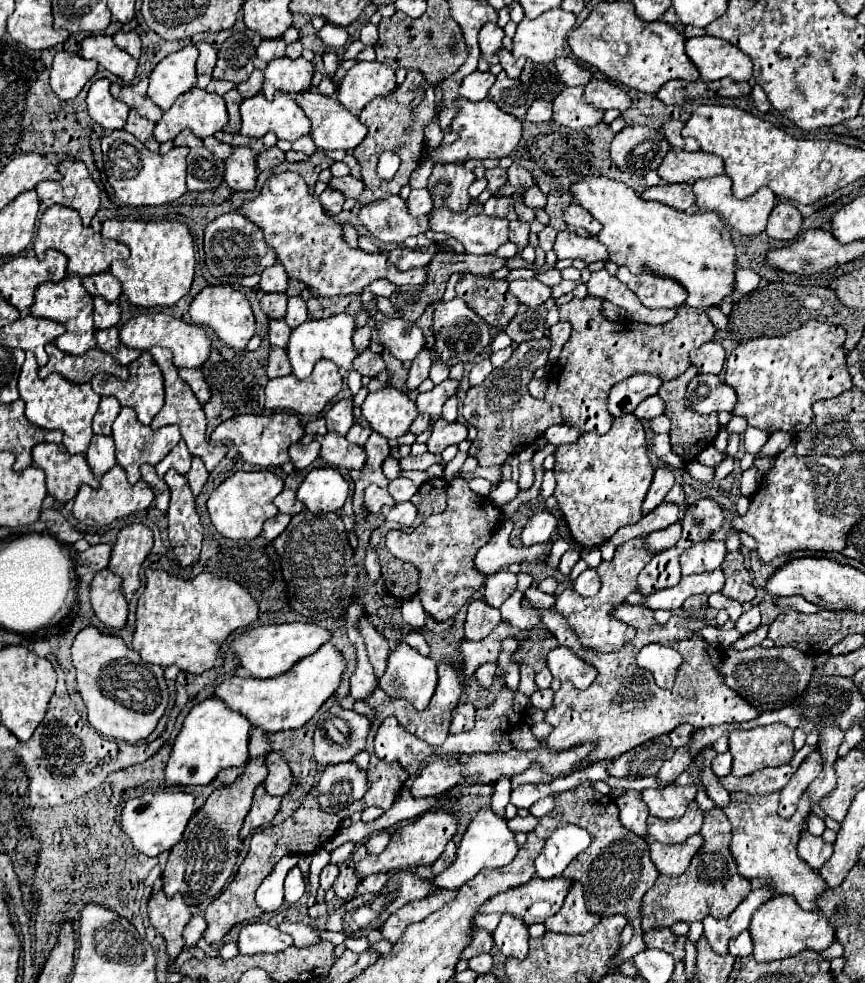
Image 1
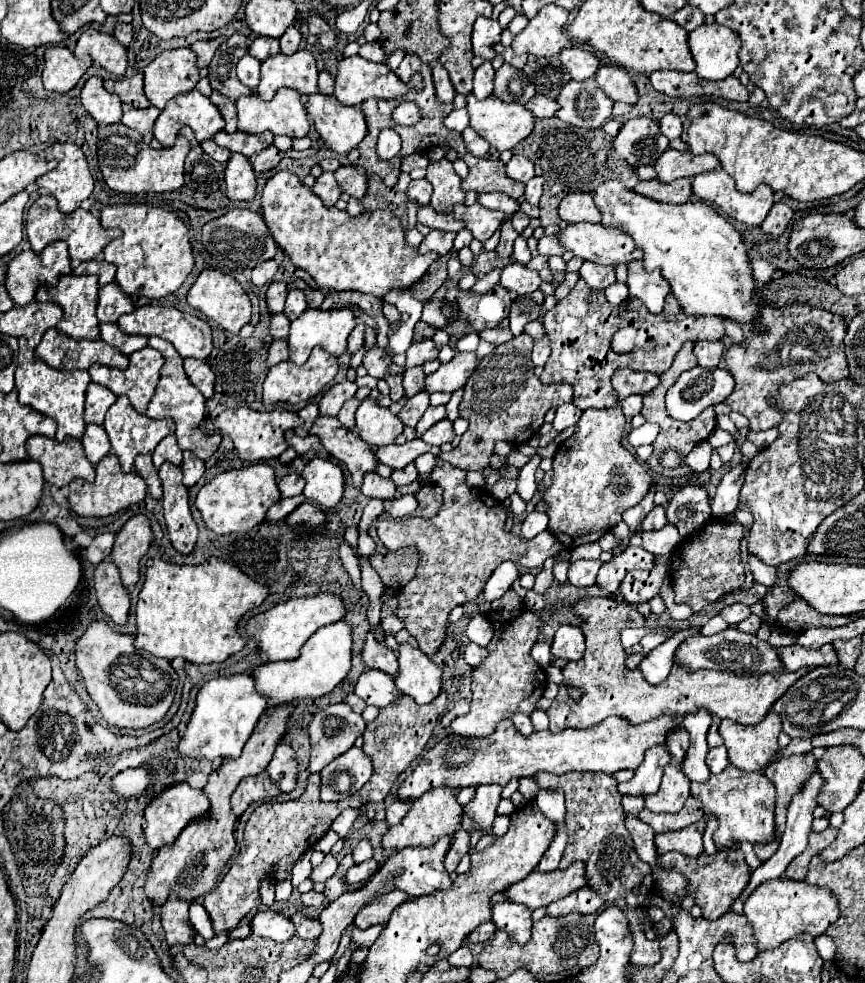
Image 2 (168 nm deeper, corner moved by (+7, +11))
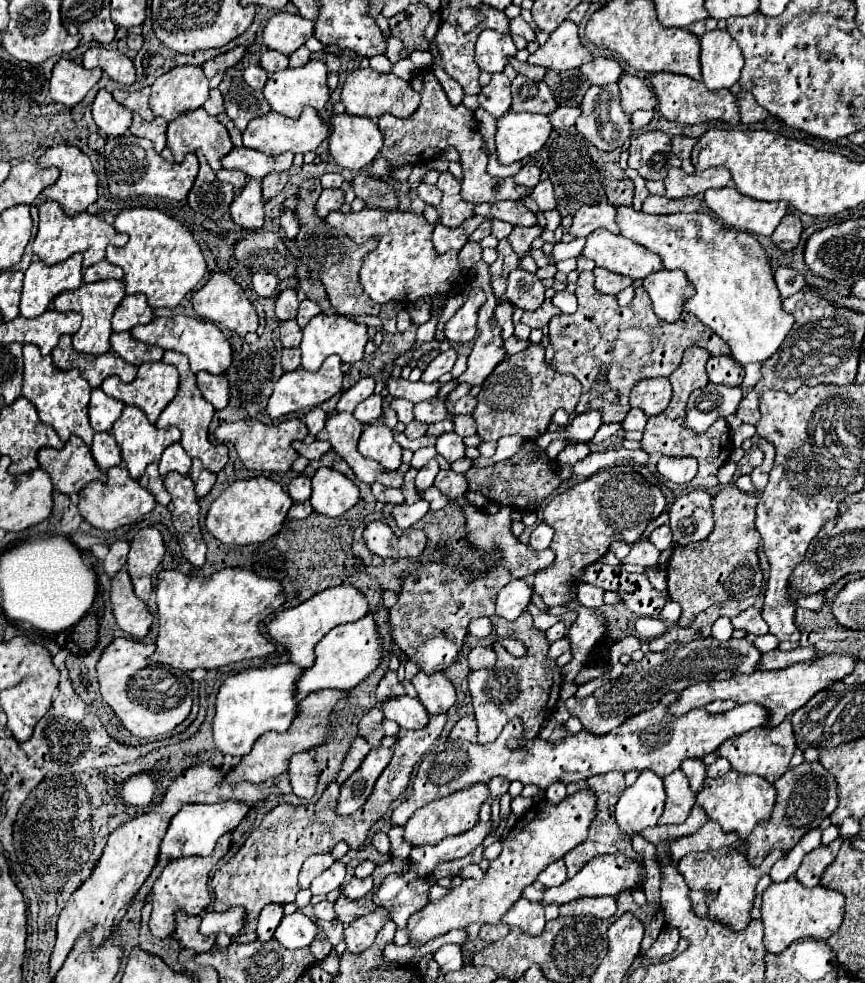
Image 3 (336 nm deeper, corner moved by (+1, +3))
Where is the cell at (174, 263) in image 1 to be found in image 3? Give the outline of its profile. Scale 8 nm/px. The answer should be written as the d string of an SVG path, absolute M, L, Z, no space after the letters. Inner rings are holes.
M155 208L123 210L115 218L115 230L125 232L129 242L123 248L109 246L107 260L125 272L127 294L145 294L151 308L173 308L189 290L193 290L205 274L205 258L193 234L175 218Z

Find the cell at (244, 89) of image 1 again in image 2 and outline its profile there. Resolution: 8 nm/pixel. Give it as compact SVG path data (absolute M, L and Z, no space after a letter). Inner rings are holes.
M245 54L239 64L237 64L237 76L239 80L249 86L251 90L257 90L257 84L259 84L259 66L261 62L257 58L253 58L251 54Z

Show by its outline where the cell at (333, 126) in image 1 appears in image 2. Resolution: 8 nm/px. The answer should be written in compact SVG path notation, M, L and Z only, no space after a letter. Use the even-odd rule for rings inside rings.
M307 96L305 108L315 124L315 130L327 148L335 154L349 154L367 136L367 122L363 112L355 106L343 106L335 96Z

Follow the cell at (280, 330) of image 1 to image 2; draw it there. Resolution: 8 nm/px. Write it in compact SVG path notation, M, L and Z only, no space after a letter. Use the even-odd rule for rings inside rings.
M279 312L279 314L273 314L271 316L271 336L273 338L281 338L281 340L285 340L287 338L287 334L289 334L289 318L285 318L285 314L283 312Z

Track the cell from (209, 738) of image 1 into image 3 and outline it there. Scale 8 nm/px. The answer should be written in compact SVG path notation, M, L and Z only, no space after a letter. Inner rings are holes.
M277 664L267 668L245 670L229 676L217 694L213 718L213 742L225 756L247 756L253 742L265 732L285 732L297 714L295 678L303 670L295 664Z

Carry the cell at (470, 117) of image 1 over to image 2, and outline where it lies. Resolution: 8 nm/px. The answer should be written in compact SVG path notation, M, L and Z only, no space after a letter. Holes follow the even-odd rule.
M469 94L467 112L471 128L499 152L513 150L535 126L533 114L523 104L507 104L497 96L477 100Z

